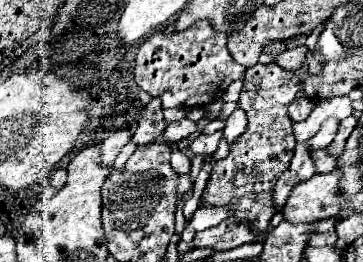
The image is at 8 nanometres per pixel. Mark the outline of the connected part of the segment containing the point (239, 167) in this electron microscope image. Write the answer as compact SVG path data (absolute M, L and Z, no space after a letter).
M256 63L246 71L238 107L248 115L248 129L238 139L238 143L230 147L230 155L214 163L202 203L208 199L208 207L232 207L232 215L244 215L244 219L252 219L252 227L256 227L256 231L270 229L270 219L276 213L272 203L274 185L278 177L288 171L292 147L296 145L292 121L288 119L288 105L300 95L300 91L300 77L292 71L284 71L278 65Z

